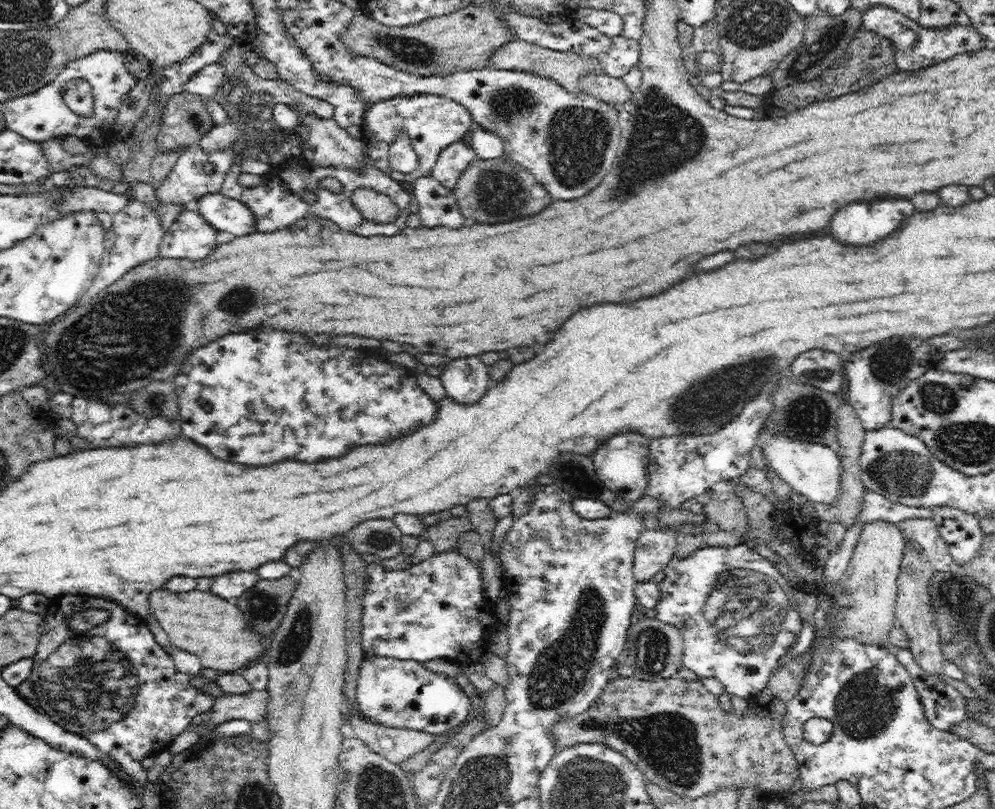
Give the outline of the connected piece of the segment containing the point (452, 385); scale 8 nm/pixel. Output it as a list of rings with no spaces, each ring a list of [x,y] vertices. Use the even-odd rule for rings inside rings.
[[[462,358],[448,364],[440,378],[448,397],[462,404],[472,404],[486,392],[488,366],[480,358]]]

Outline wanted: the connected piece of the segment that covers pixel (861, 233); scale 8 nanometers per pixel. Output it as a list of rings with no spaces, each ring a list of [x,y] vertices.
[[[880,198],[880,200],[870,200],[870,202],[856,202],[846,208],[840,208],[836,216],[832,218],[832,234],[844,244],[854,244],[854,246],[870,246],[876,240],[888,236],[894,232],[908,216],[912,216],[914,204],[904,198]]]

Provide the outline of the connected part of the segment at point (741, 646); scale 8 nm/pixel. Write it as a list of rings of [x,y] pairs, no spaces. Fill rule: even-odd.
[[[746,543],[725,547],[698,548],[694,550],[690,556],[684,556],[684,558],[674,556],[672,560],[666,564],[666,568],[663,568],[660,578],[658,579],[658,585],[660,585],[660,600],[658,600],[655,606],[657,612],[656,619],[680,629],[684,641],[682,666],[695,672],[699,678],[716,678],[716,680],[722,682],[725,692],[729,695],[734,694],[734,696],[740,696],[740,698],[745,698],[750,701],[752,696],[758,695],[770,680],[774,668],[776,664],[778,664],[778,660],[780,660],[784,654],[788,654],[788,650],[796,644],[796,638],[798,638],[800,629],[803,627],[800,615],[798,615],[798,592],[788,586],[788,581],[786,581],[784,576],[772,565],[772,561],[768,561],[766,558],[762,557],[756,550],[748,547]]]

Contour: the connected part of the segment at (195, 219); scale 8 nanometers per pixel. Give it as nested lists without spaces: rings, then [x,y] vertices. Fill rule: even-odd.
[[[190,201],[165,232],[159,246],[159,256],[202,260],[218,246],[217,232],[198,213],[197,201]]]

